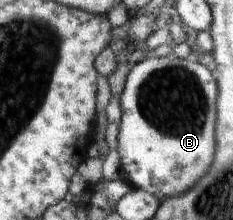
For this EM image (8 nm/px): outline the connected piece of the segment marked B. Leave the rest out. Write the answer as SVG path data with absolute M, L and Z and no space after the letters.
M154 55L137 62L128 72L120 96L122 116L117 153L124 180L133 188L156 196L160 202L190 190L202 178L202 172L208 170L216 154L217 92L213 73L194 59Z

